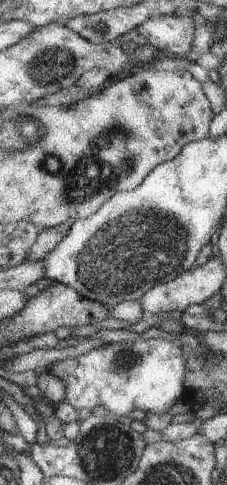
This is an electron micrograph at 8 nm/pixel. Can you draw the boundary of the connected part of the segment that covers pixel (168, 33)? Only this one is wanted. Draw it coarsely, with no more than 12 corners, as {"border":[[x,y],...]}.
{"border":[[148,16],[136,31],[163,55],[184,57],[188,16]]}

